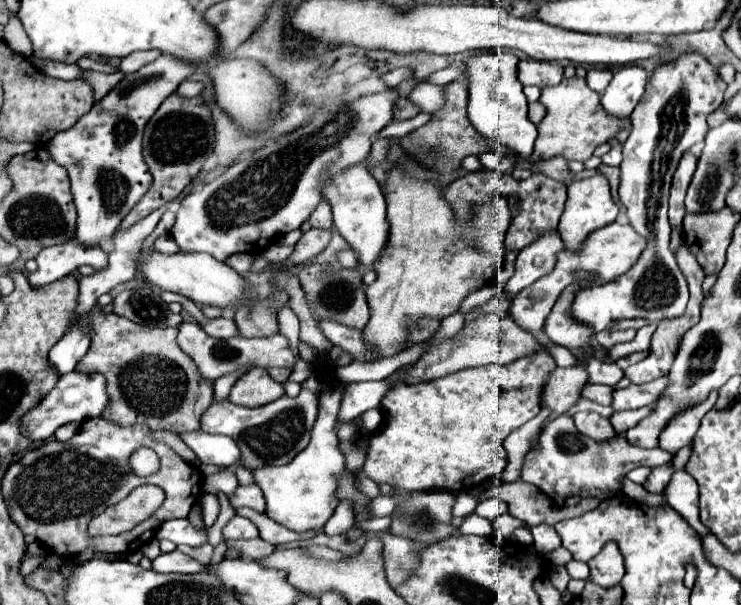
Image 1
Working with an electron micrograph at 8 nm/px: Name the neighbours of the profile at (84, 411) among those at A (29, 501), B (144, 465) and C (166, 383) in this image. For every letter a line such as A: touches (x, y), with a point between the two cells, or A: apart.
A: touches (90, 418)
B: apart
C: touches (104, 386)

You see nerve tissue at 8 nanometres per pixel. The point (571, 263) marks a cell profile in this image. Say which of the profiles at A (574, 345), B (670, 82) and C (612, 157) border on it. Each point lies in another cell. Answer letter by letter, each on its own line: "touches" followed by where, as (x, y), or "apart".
A: touches (549, 338)
B: touches (628, 269)
C: apart

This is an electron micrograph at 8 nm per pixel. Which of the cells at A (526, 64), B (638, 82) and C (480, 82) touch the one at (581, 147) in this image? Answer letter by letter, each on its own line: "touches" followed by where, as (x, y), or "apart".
A: touches (552, 85)
B: touches (606, 111)
C: touches (519, 153)

